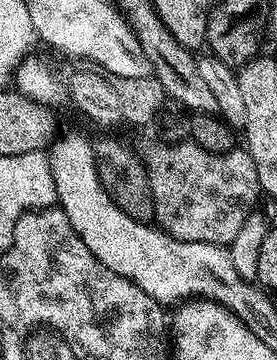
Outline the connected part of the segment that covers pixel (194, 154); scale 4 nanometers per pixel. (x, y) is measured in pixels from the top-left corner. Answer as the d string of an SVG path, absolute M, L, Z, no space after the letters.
M193 141L160 143L146 163L154 202L153 222L180 241L230 245L245 218L259 206L256 161L250 152L205 151Z

